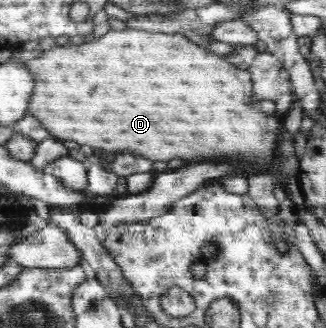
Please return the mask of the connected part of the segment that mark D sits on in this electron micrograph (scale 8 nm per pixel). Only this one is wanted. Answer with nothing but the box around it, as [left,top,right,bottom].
[25,28,281,168]

